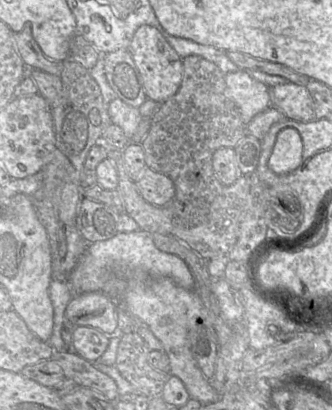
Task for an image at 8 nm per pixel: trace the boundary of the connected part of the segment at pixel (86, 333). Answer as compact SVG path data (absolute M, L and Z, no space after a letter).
M77 326L72 333L71 348L89 362L97 361L106 351L110 337L88 326Z

